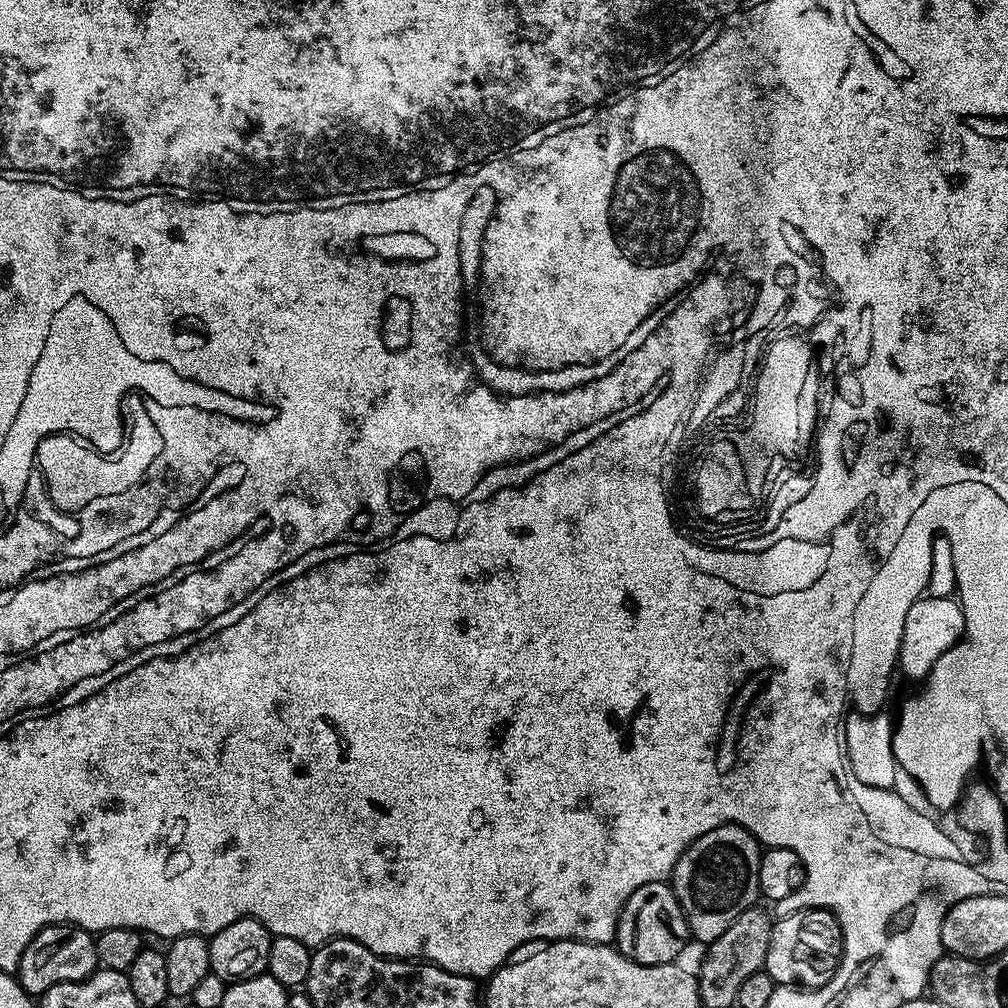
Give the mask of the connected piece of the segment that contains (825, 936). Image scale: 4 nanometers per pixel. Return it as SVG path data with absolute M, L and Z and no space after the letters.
M821 907L811 910L792 910L789 916L777 919L772 926L770 934L770 950L766 950L766 962L763 971L770 974L770 978L778 986L784 984L797 984L800 990L815 990L822 987L840 969L840 961L844 955L844 935L839 922L831 911Z

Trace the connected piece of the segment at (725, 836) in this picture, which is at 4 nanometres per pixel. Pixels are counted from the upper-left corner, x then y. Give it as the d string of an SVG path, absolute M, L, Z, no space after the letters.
M723 824L695 840L678 858L670 877L670 883L678 902L684 911L688 923L688 931L693 941L701 940L701 945L712 943L718 934L723 934L726 926L738 918L747 908L753 907L760 896L760 883L758 882L758 866L760 865L761 845L755 836L749 834L744 828L736 824Z

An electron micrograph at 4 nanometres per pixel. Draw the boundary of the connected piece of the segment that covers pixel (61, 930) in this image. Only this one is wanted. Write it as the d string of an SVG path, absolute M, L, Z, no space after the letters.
M48 924L34 937L20 959L15 975L33 998L43 996L50 986L85 980L97 971L96 936L74 924Z

